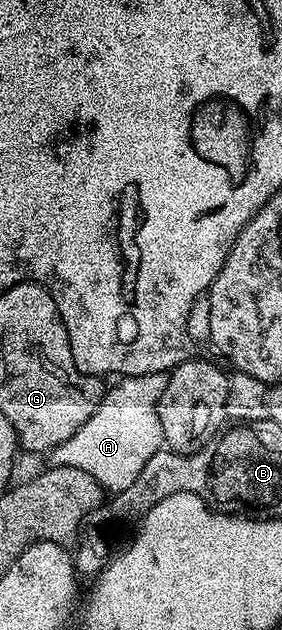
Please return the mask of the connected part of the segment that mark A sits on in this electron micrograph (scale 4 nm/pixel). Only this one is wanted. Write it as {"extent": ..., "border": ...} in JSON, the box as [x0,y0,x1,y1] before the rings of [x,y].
{"extent":[50,373,168,493],"border":[[[165,373],[149,375],[129,375],[107,388],[104,399],[94,409],[90,421],[70,437],[70,441],[62,441],[50,453],[55,466],[80,469],[94,477],[94,481],[105,492],[119,493],[134,485],[138,473],[154,453],[164,447],[162,425],[158,421],[158,401],[168,384]]]}

